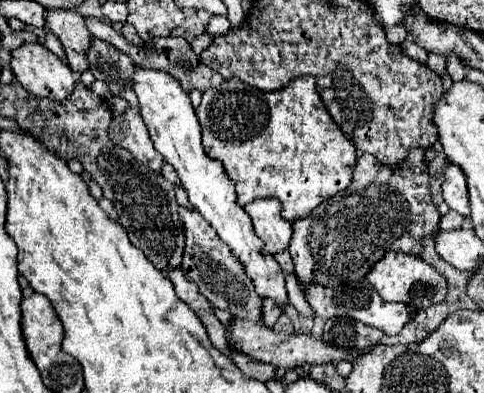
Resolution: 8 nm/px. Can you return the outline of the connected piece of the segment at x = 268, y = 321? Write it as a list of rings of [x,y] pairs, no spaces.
[[[270,299],[262,301],[262,325],[264,327],[274,327],[280,315],[282,315],[282,309],[276,303],[270,303]]]

